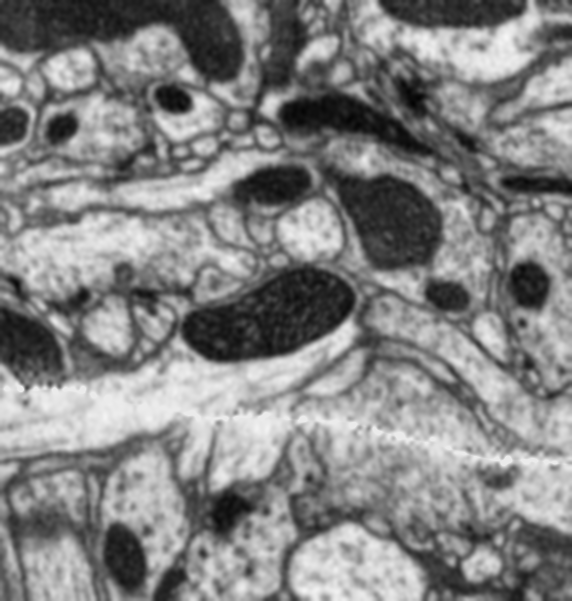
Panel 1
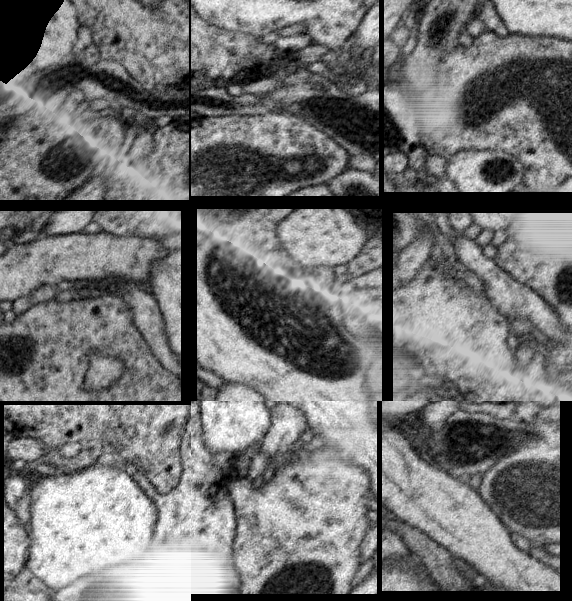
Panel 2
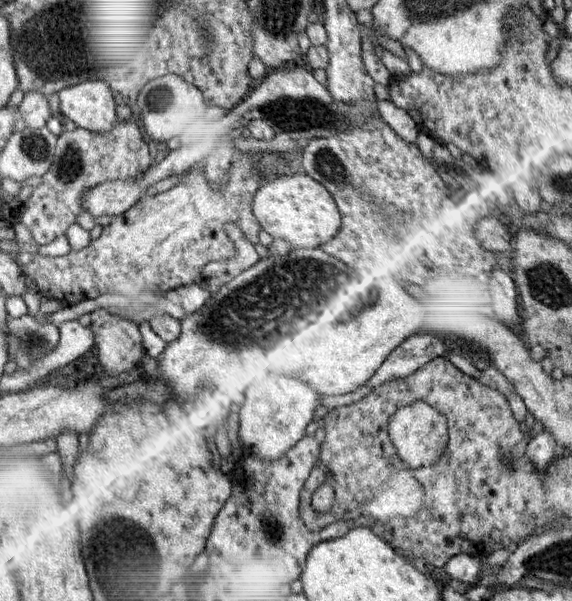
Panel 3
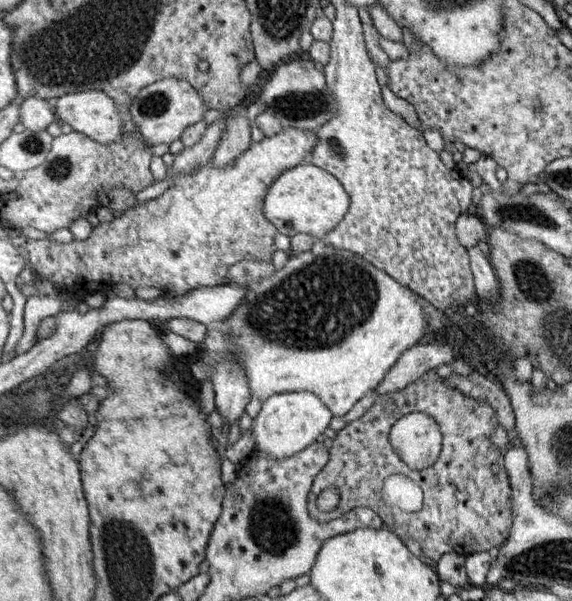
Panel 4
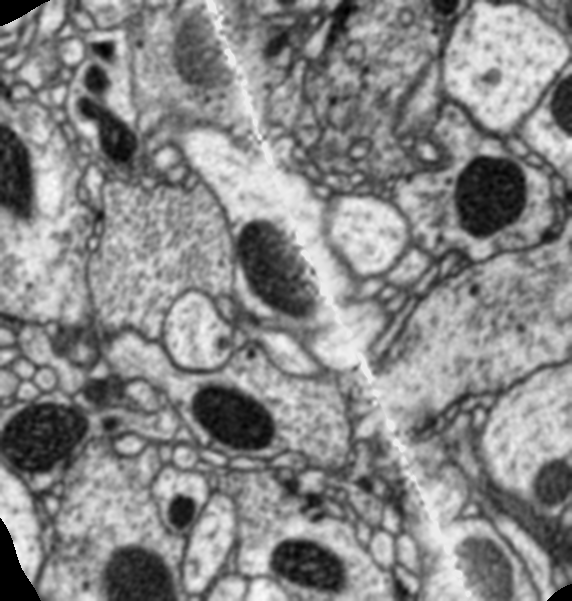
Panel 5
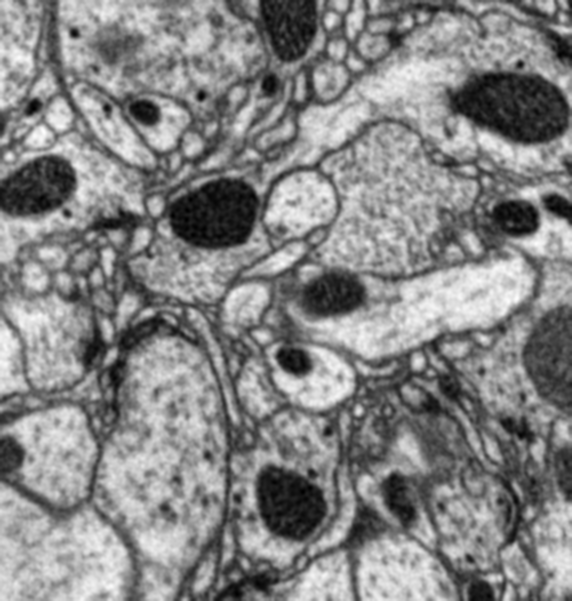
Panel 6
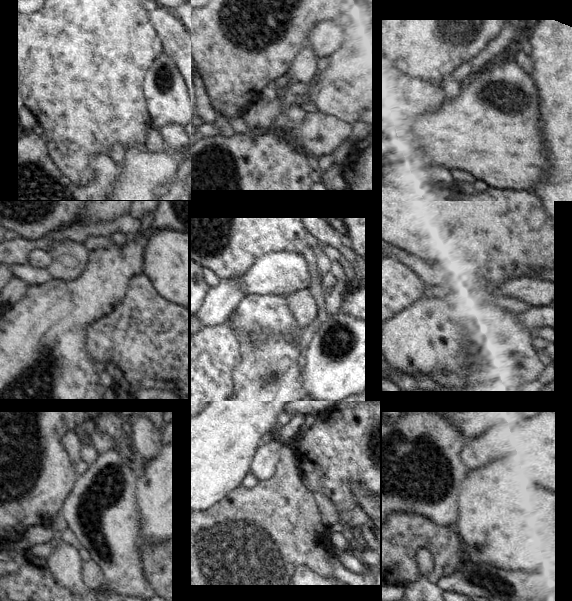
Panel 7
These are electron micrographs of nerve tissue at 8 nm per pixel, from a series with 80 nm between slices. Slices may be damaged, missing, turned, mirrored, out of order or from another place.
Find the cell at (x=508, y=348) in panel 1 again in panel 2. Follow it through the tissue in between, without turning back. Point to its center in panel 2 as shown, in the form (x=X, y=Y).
(x=71, y=216)

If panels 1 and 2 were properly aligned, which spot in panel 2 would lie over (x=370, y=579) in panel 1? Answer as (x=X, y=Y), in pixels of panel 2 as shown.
(x=95, y=519)

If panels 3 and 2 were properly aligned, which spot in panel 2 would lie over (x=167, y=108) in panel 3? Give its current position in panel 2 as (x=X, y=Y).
(x=489, y=180)

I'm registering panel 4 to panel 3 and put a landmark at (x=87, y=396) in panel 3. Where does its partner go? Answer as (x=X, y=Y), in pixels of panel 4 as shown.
(x=89, y=388)

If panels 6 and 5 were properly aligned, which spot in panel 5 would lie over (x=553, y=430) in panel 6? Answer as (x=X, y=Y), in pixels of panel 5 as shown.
(x=273, y=9)

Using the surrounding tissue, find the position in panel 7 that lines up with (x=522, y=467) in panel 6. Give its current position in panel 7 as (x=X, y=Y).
(x=350, y=548)

